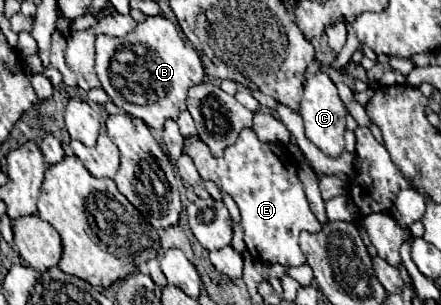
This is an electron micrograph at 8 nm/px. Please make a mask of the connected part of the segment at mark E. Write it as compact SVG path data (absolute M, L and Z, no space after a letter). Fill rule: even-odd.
M244 128L240 132L236 144L232 144L230 148L226 148L226 152L222 152L222 156L214 156L210 152L208 144L204 144L198 136L188 136L186 138L186 142L184 142L184 154L188 154L192 158L192 162L196 164L202 180L212 180L222 192L226 192L228 196L232 196L232 200L238 204L240 214L242 214L244 242L246 242L248 252L256 260L262 260L266 264L280 264L284 268L306 264L306 256L302 256L302 250L300 250L300 244L298 244L298 236L300 236L302 230L320 232L322 224L316 220L316 216L310 210L310 204L306 200L302 182L298 178L298 162L288 152L286 146L260 142L258 136L256 136L256 132L252 128Z

